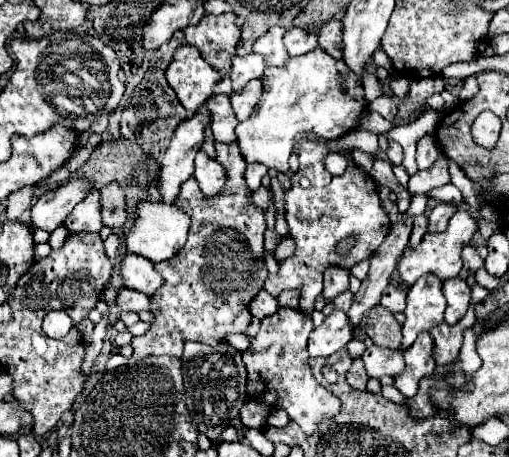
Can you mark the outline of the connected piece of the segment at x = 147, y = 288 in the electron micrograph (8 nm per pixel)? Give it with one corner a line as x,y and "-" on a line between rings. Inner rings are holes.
133,254
123,256
121,278
123,278
123,288
145,292
147,296
153,296
157,288
161,288
163,284
163,278
155,272
153,262
145,260
143,256
133,256

